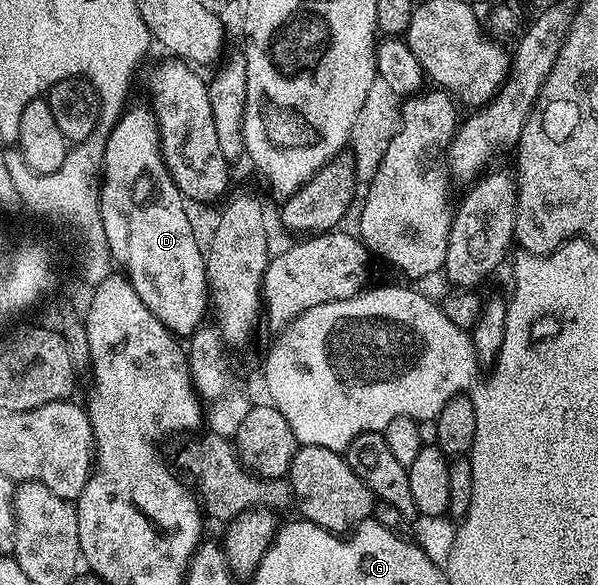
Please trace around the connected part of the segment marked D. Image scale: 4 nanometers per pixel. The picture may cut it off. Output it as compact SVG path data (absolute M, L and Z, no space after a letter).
M128 105L117 124L106 135L103 143L103 173L99 188L99 211L105 228L105 240L111 249L112 259L119 262L122 273L137 288L137 296L176 336L190 336L204 325L203 317L209 314L207 289L207 259L204 247L195 239L195 226L187 215L188 199L177 188L167 170L163 150L159 146L159 125L150 105Z

